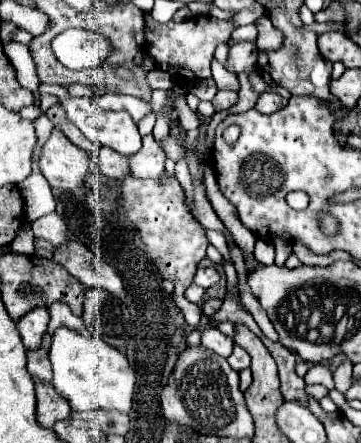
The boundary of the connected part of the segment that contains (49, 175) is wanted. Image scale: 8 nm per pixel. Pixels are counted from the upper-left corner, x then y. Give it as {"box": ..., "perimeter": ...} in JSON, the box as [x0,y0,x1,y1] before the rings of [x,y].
{"box":[38,127,92,191],"perimeter":[[[54,127],[48,141],[40,147],[38,167],[52,187],[70,191],[82,185],[92,165],[88,153],[66,141],[64,133]]]}

